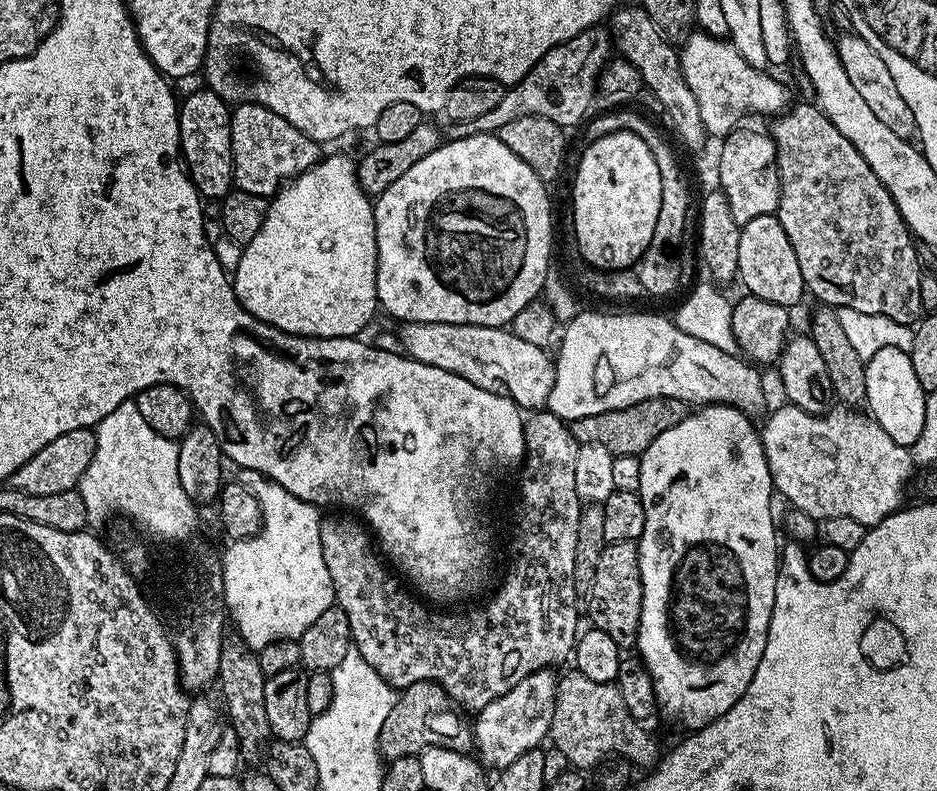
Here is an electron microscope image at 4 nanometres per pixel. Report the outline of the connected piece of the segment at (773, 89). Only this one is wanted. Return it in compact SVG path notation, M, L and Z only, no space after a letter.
M696 30L683 44L679 49L682 74L686 78L686 86L694 90L704 131L709 137L727 136L743 121L740 119L748 111L772 118L789 107L787 90L780 88L774 77L767 76L767 71L750 66L750 62L746 62L746 58L742 58L742 54L738 54L738 50L727 39Z

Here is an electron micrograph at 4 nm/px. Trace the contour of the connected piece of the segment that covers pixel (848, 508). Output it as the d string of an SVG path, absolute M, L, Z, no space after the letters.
M787 402L781 403L781 405L781 408L765 422L764 428L762 424L759 433L760 441L766 454L766 462L770 466L773 489L779 495L781 492L789 500L787 503L791 507L798 510L806 510L806 514L810 514L818 522L826 518L854 518L854 522L862 522L865 526L881 524L890 514L900 511L905 503L904 487L907 486L908 479L910 479L909 484L913 479L912 471L914 471L914 465L912 454L909 449L898 446L898 442L894 442L894 438L890 438L890 434L886 434L886 430L882 430L882 426L878 426L878 422L873 420L867 411L857 410L852 406L832 406L829 407L828 411L817 414L815 412L807 412Z

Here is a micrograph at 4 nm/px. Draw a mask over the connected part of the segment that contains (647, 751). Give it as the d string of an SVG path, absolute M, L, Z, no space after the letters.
M569 670L556 685L554 718L548 731L551 747L566 754L569 765L576 770L592 770L609 756L625 756L633 765L655 765L662 748L647 732L641 721L635 720L623 702L623 694L615 683L590 682L581 672Z

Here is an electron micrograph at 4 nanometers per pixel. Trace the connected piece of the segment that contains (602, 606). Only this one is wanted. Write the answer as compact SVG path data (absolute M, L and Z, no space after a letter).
M637 541L608 543L598 561L592 589L586 597L591 627L602 630L614 638L622 650L631 649L638 638L642 614L642 574L640 573L640 549Z

